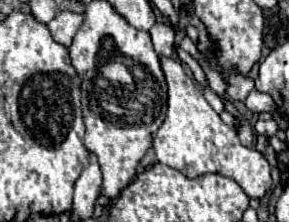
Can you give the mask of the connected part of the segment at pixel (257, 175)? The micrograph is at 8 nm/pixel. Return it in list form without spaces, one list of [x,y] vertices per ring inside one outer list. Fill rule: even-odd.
[[[162,56],[160,64],[168,82],[168,114],[154,138],[158,162],[180,170],[188,178],[218,172],[234,178],[250,198],[262,198],[272,188],[272,168],[268,160],[258,150],[246,148],[238,140],[236,130],[220,120],[178,60]]]

